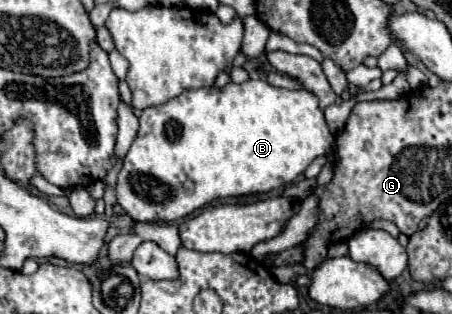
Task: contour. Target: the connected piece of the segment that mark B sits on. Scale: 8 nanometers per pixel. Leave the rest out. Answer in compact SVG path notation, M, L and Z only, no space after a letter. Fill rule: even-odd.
M249 79L241 85L235 83L227 83L225 87L217 89L217 87L203 87L197 91L183 91L177 99L169 99L163 105L157 107L147 107L141 111L139 115L139 133L131 145L131 149L127 151L125 159L123 159L123 167L119 171L117 177L117 201L123 207L123 211L133 219L133 221L145 221L145 223L153 223L153 221L177 221L177 219L185 219L189 215L193 215L195 211L203 209L205 205L217 201L217 199L229 199L229 197L241 197L241 195L261 195L261 193L269 193L273 189L281 189L283 183L291 183L295 181L299 175L303 175L303 171L313 163L313 159L321 157L321 155L331 155L333 153L333 133L325 121L325 115L319 107L319 99L307 91L307 89L281 89L281 87L273 87L263 79Z

